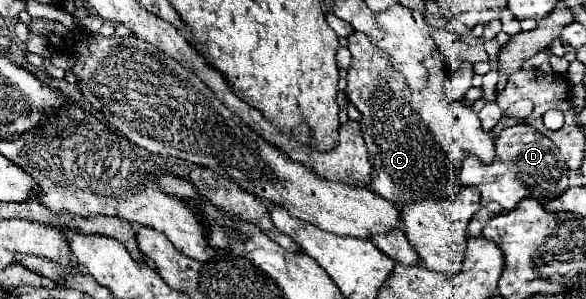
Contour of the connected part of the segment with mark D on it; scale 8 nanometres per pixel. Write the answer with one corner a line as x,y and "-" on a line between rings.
517,124
505,128
495,144
497,158
491,166
483,166
477,158
465,158
461,168
461,184
463,186
477,186
481,192
481,204
487,206
489,202
499,202
505,210
515,210
515,206
525,198
537,200
551,200
561,196
569,188
567,178
567,164
561,156
559,148
541,132
537,132
529,124

